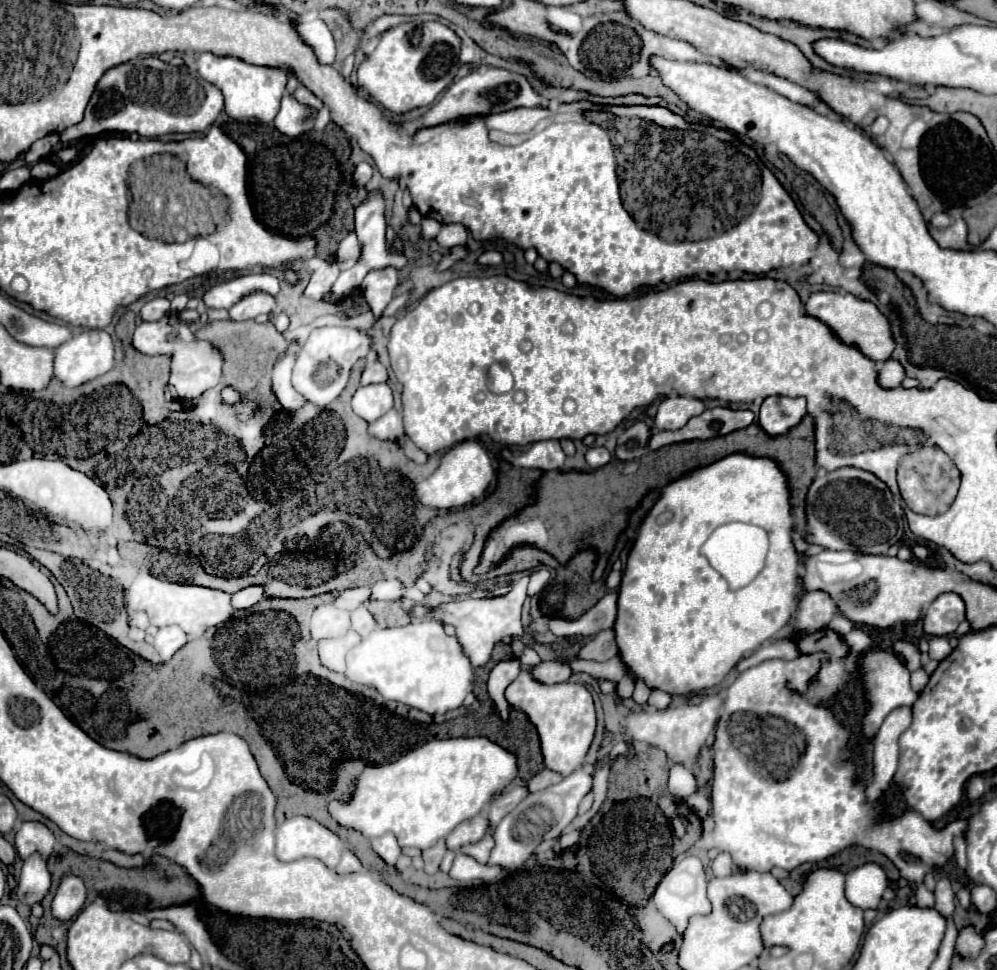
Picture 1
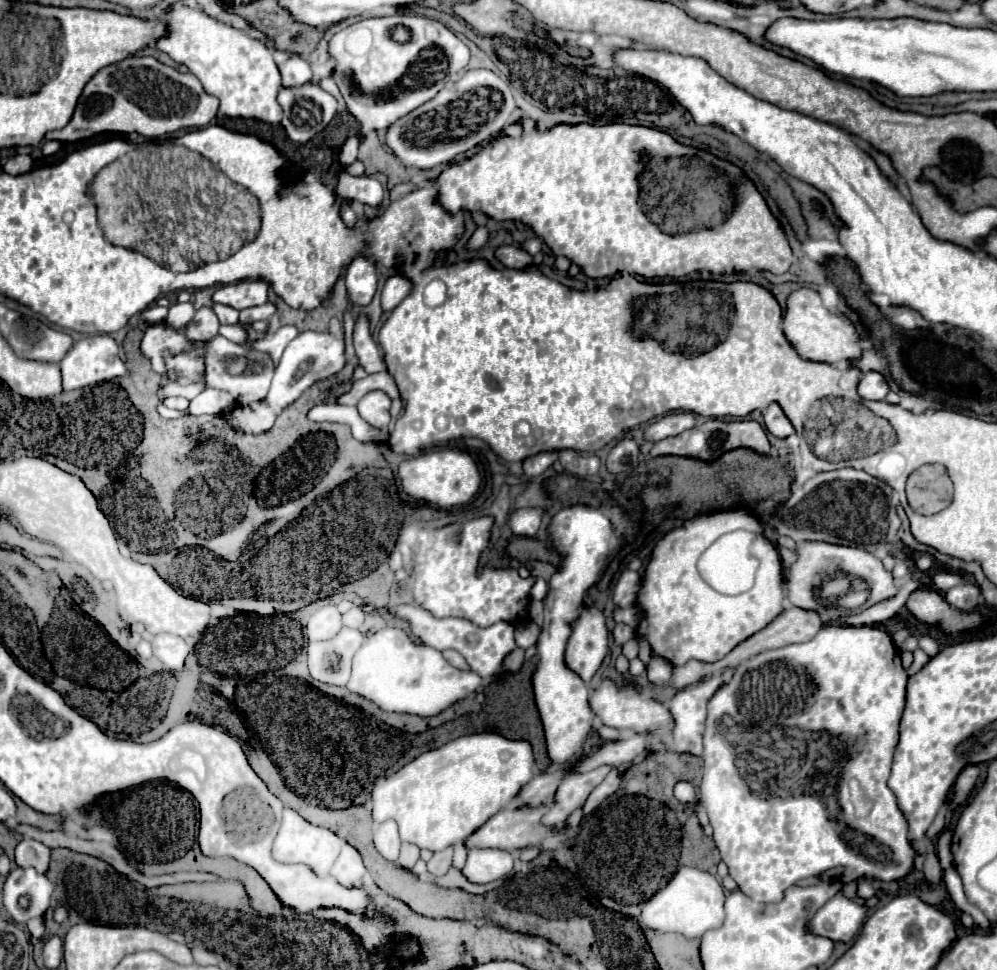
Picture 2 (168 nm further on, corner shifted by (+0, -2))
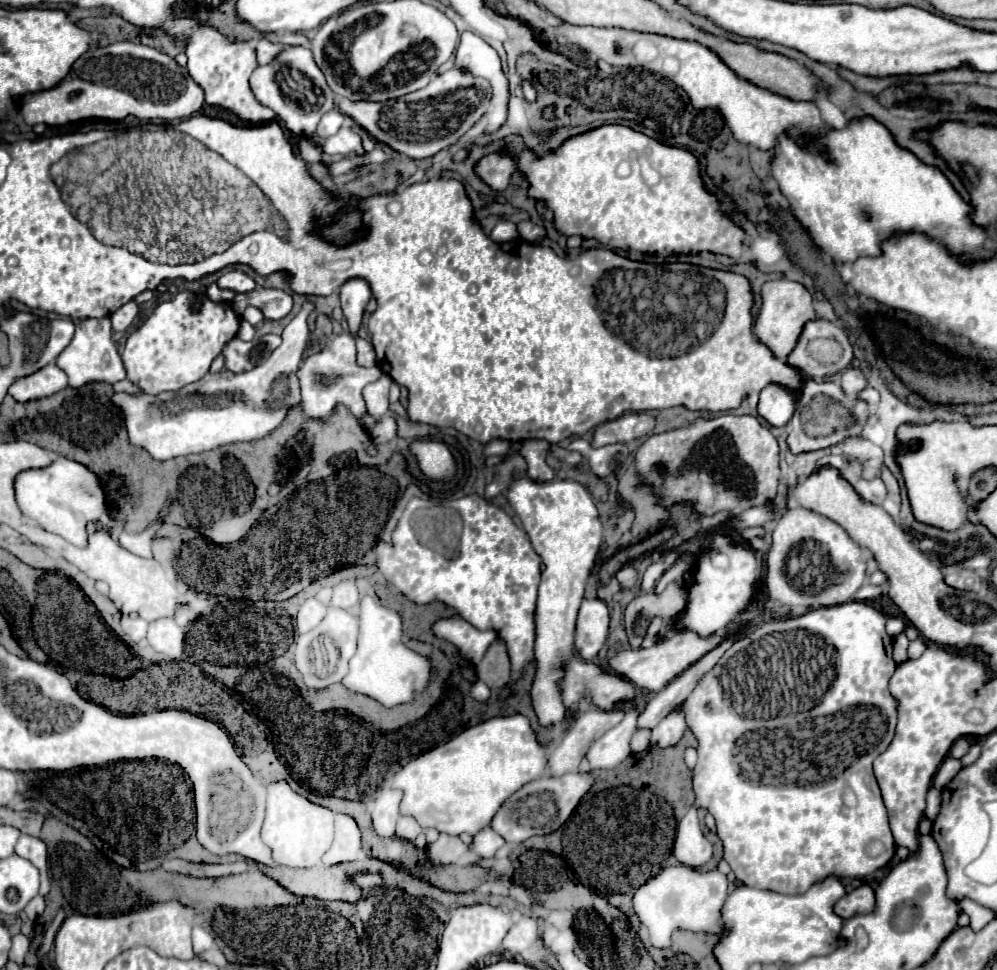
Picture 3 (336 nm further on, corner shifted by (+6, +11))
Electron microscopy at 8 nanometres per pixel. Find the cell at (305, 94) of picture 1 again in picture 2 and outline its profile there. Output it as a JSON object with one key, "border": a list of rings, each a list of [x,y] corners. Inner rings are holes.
{"border":[[[292,55],[286,61],[280,61],[278,67],[282,73],[284,87],[302,87],[302,83],[314,83],[312,69],[308,61],[302,59],[300,55]]]}

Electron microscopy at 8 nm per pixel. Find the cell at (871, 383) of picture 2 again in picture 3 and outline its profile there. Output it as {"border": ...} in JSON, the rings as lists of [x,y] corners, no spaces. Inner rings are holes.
{"border":[[[848,368],[842,376],[840,376],[840,388],[844,390],[844,394],[848,398],[854,398],[860,390],[864,390],[868,386],[864,374],[858,368]]]}

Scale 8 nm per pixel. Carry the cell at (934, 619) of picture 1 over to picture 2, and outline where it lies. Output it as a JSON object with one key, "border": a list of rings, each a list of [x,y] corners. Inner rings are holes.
{"border":[[[966,583],[946,591],[944,599],[958,611],[972,611],[978,607],[978,595],[980,595],[978,587],[974,583]]]}

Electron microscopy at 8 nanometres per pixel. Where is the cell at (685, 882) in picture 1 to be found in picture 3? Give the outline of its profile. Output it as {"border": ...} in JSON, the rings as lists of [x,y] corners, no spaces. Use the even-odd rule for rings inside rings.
{"border":[[[682,864],[664,868],[658,876],[642,884],[634,894],[634,910],[642,924],[646,924],[650,942],[656,948],[668,950],[670,936],[676,928],[692,932],[718,932],[722,906],[728,896],[728,878],[718,870],[700,872]]]}

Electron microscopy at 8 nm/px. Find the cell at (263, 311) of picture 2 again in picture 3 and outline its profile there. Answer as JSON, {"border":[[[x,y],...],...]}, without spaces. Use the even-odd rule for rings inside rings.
{"border":[[[256,288],[250,294],[238,294],[234,298],[234,310],[238,314],[242,314],[246,310],[246,306],[258,306],[262,308],[264,316],[270,320],[282,320],[290,310],[292,310],[292,296],[284,290],[276,290],[276,288]]]}

